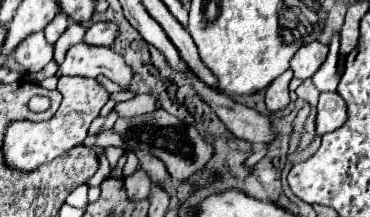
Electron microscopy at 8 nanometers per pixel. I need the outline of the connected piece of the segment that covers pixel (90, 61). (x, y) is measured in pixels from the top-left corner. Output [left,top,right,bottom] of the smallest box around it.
[56,43,133,91]

